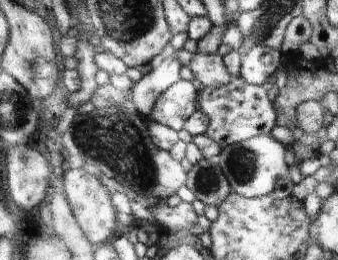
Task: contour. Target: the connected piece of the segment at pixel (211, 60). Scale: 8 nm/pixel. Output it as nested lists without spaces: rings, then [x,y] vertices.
[[[197,51],[189,66],[195,77],[207,88],[219,89],[229,85],[235,78],[229,71],[225,58],[219,53],[209,54]]]

